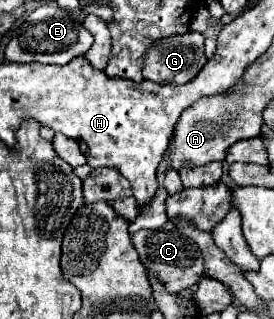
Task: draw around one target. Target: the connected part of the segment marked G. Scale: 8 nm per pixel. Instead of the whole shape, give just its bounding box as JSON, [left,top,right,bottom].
[145,31,207,83]

